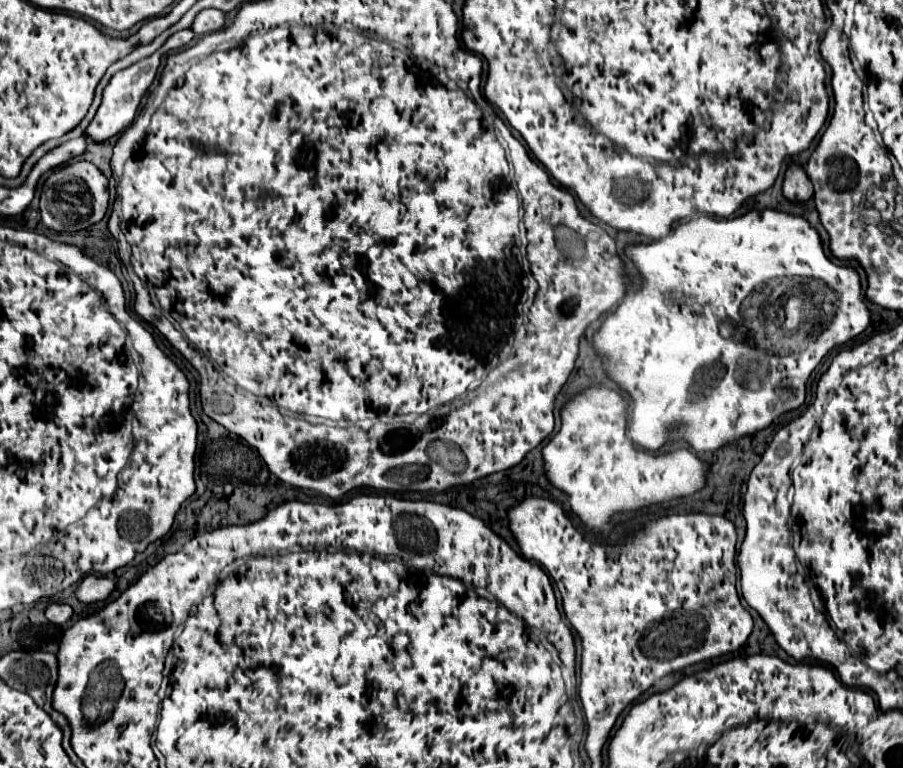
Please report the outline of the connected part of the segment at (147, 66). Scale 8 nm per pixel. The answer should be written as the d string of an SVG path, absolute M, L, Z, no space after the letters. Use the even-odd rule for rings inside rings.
M190 29L178 31L178 33L174 33L154 55L150 55L150 59L138 61L138 63L134 63L132 67L128 67L128 69L116 73L116 75L110 79L110 83L106 85L104 95L102 95L102 103L100 103L100 107L98 107L98 111L96 111L94 119L92 119L92 123L88 125L86 133L88 133L94 141L104 141L104 139L108 139L108 137L120 133L122 129L126 129L126 127L134 121L136 111L138 111L138 105L140 105L144 93L148 91L148 87L152 85L152 81L154 81L154 77L156 77L156 73L158 73L162 55L168 53L168 51L176 51L176 49L186 47L194 37L196 37L194 31L190 31Z

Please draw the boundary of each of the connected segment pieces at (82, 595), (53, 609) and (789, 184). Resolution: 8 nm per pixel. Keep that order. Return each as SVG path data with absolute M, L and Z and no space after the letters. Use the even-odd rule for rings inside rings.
M86 575L84 581L78 587L76 597L82 603L94 603L94 601L104 601L116 587L114 579L108 577L96 577L96 575Z
M50 603L46 609L46 619L50 623L62 625L62 623L68 623L72 619L72 613L74 613L72 607L66 603Z
M798 165L788 167L786 177L784 177L784 197L788 201L798 201L798 203L810 201L814 197L812 183L802 167L798 167Z

